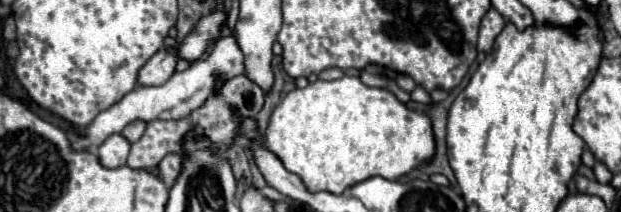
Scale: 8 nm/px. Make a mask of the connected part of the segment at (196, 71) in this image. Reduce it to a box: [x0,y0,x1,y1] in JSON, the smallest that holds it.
[71,36,245,150]

